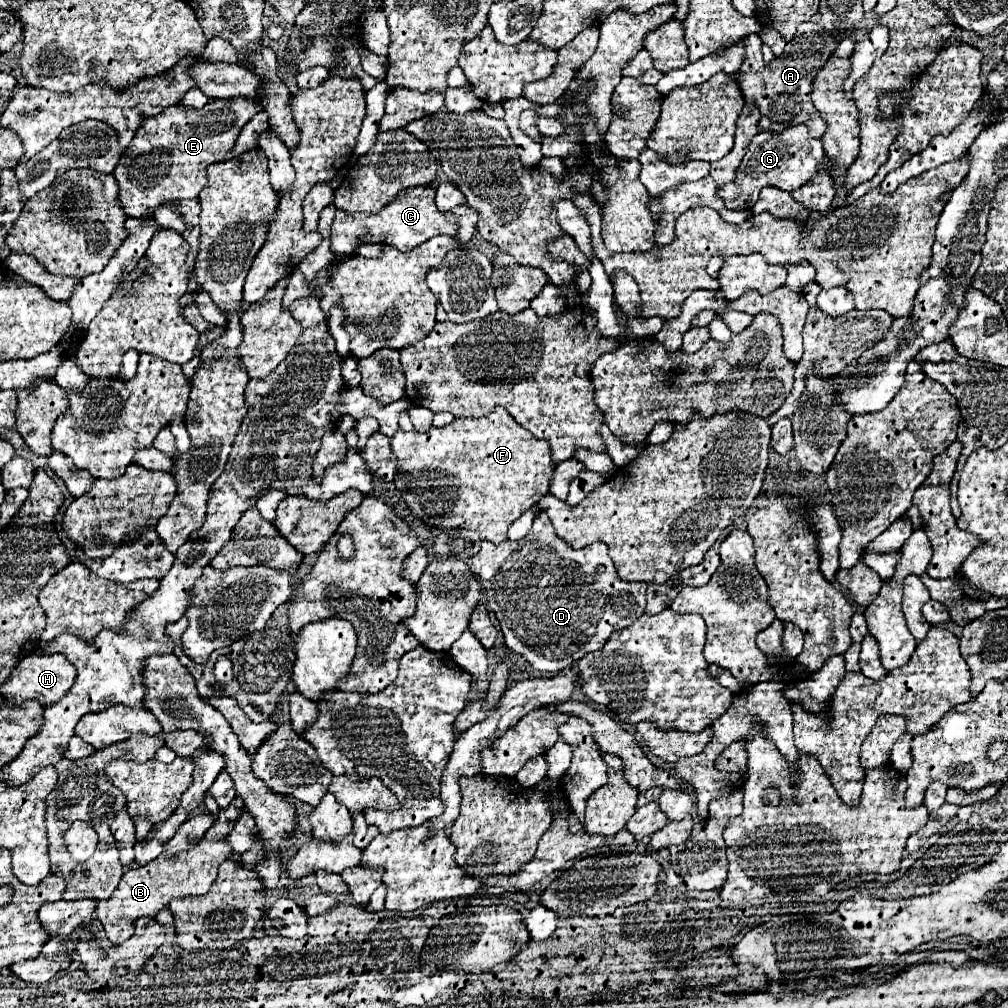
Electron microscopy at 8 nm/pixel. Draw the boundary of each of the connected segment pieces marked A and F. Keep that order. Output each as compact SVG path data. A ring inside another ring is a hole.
M808 21L797 28L796 37L786 45L784 53L776 57L770 65L762 63L762 41L758 34L746 37L746 61L740 67L740 89L750 105L756 105L762 113L760 131L784 131L792 125L808 125L810 137L820 139L826 131L826 123L810 101L812 81L818 75L826 59L836 51L838 41L824 33L822 24Z
M496 407L492 413L478 419L460 417L446 427L432 427L426 433L404 433L398 429L390 439L390 447L398 463L394 477L396 489L400 491L414 517L418 517L428 527L474 529L482 539L496 545L506 539L508 527L524 511L538 505L538 501L550 491L550 481L556 469L556 463L550 455L550 445L532 437L532 433L516 423L516 419L504 407Z

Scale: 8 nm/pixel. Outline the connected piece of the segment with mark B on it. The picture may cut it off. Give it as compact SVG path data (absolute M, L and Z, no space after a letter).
M242 797L234 799L236 805L230 805L228 809L222 809L222 817L214 823L206 837L194 845L190 851L180 853L176 859L168 859L166 855L160 855L158 859L150 861L144 867L136 867L124 873L120 879L120 885L116 887L114 895L106 901L96 901L96 915L100 923L104 925L106 937L114 943L120 945L126 939L134 935L134 921L138 917L154 917L156 911L164 909L172 899L176 897L190 897L190 895L204 895L210 891L210 885L216 881L218 867L222 865L224 859L230 859L232 849L228 845L228 833L232 831L232 825L236 823L236 817L244 811L244 801Z

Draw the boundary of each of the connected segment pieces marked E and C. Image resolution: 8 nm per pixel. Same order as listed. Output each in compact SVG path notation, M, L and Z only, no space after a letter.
M232 97L232 99L216 99L204 105L204 109L186 109L180 105L164 109L164 113L144 121L136 131L134 139L124 151L124 159L114 169L114 177L120 187L120 203L128 217L142 217L148 209L154 209L166 201L180 201L180 199L196 199L200 189L204 189L206 181L206 167L210 163L228 161L228 153L232 145L236 145L236 137L244 123L248 123L256 113L262 111L260 101L248 101L246 97Z
M418 185L400 193L400 197L392 199L384 209L378 213L344 213L336 211L332 223L332 251L336 255L346 253L350 255L362 243L378 243L378 245L394 245L400 251L408 251L418 247L420 243L436 237L436 235L458 235L458 225L454 213L442 213L436 203L436 187L432 185Z

